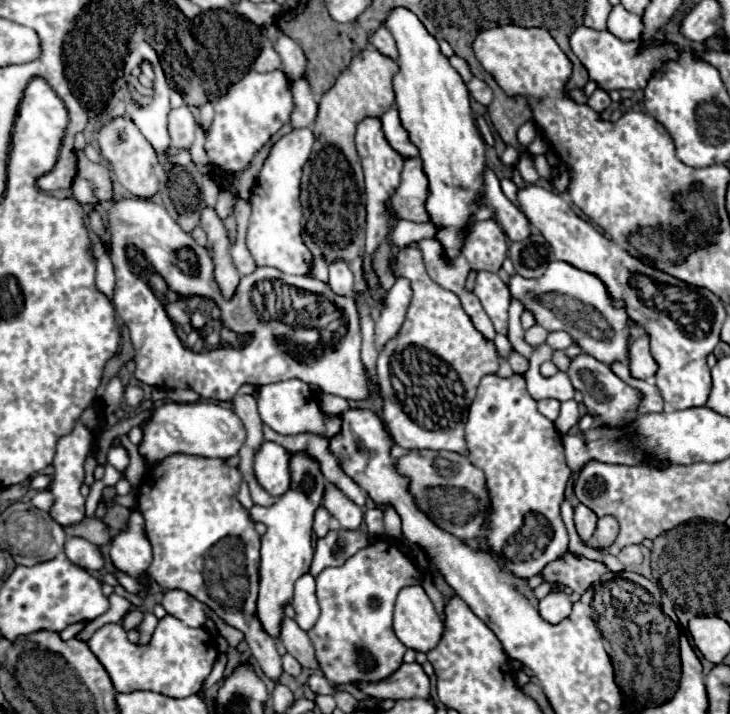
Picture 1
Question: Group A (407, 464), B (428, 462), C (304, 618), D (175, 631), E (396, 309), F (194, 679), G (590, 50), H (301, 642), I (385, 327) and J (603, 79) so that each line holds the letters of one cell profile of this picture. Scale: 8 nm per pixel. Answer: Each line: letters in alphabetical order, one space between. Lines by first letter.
A B
C
D F
E I
G J
H

